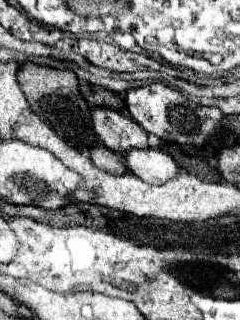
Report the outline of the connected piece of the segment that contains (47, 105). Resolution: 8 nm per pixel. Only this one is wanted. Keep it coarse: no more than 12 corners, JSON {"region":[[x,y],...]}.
{"region":[[24,63],[32,111],[68,145],[92,149],[92,111],[74,71]]}

